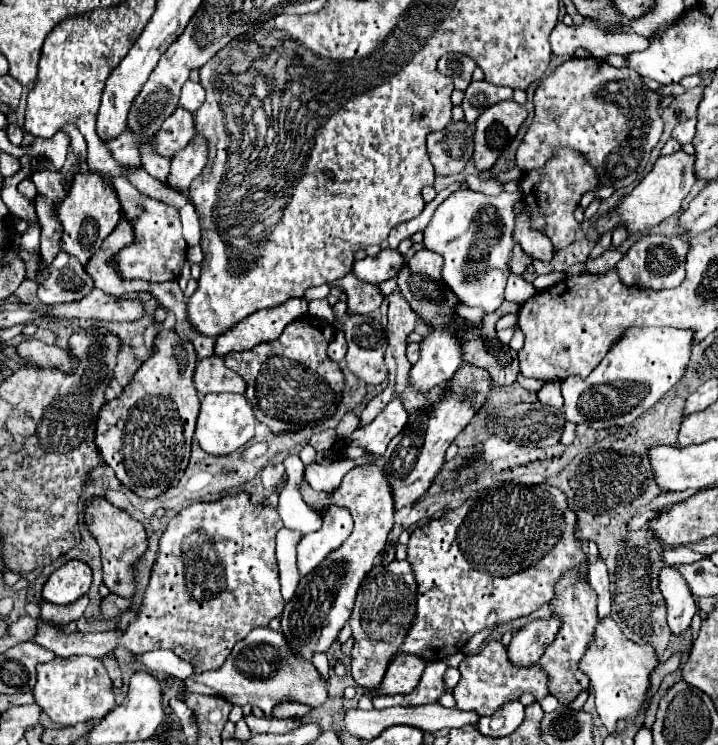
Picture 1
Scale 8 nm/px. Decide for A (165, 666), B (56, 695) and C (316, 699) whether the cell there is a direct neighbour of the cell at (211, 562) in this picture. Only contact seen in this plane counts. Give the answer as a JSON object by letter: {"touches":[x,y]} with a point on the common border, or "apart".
{"A":{"touches":[174,653]},"B":{"touches":[78,655]},"C":{"touches":[231,649]}}

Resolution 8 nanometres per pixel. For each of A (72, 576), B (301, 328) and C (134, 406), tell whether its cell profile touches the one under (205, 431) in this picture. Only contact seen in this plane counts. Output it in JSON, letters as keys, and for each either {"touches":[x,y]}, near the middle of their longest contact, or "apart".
{"A":"apart","B":{"touches":[251,407]},"C":{"touches":[196,418]}}

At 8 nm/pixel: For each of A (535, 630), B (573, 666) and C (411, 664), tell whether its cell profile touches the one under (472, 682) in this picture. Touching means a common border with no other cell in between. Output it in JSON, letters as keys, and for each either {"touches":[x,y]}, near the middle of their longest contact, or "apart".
{"A":{"touches":[518,664]},"B":{"touches":[547,676]},"C":"apart"}

